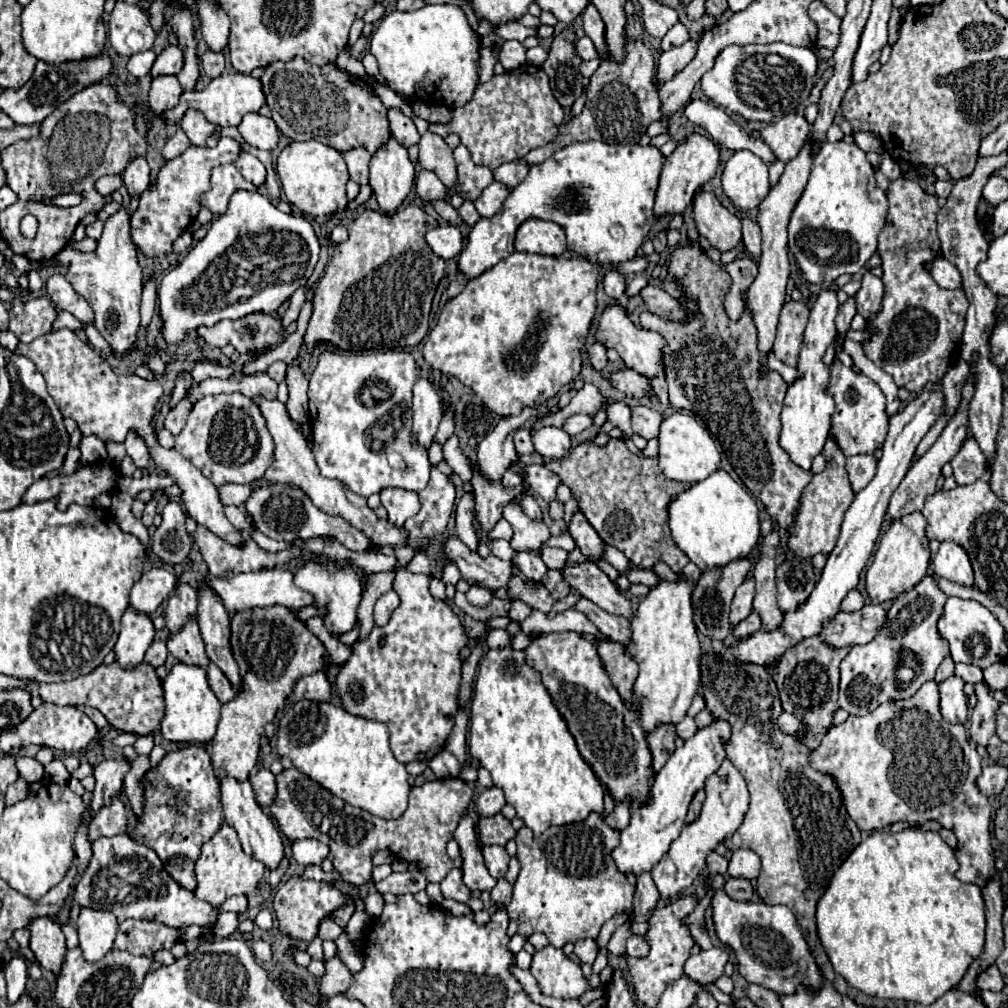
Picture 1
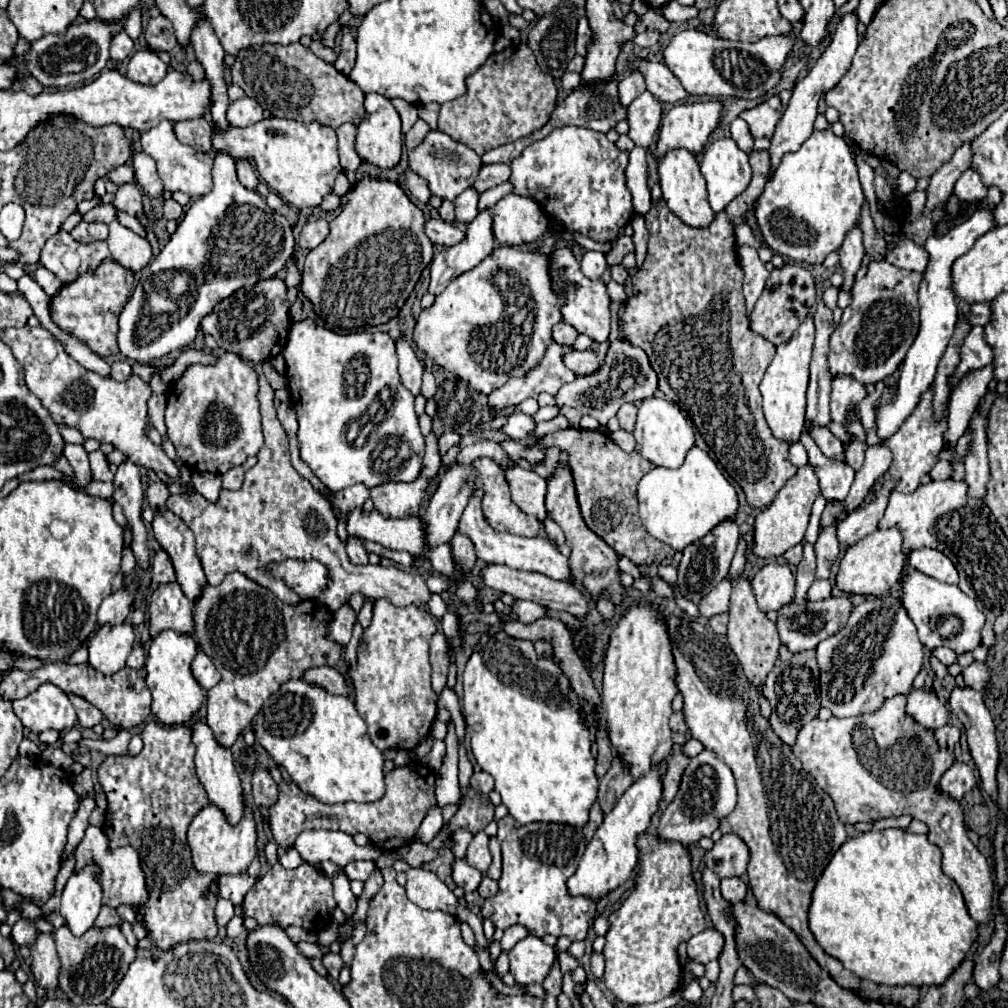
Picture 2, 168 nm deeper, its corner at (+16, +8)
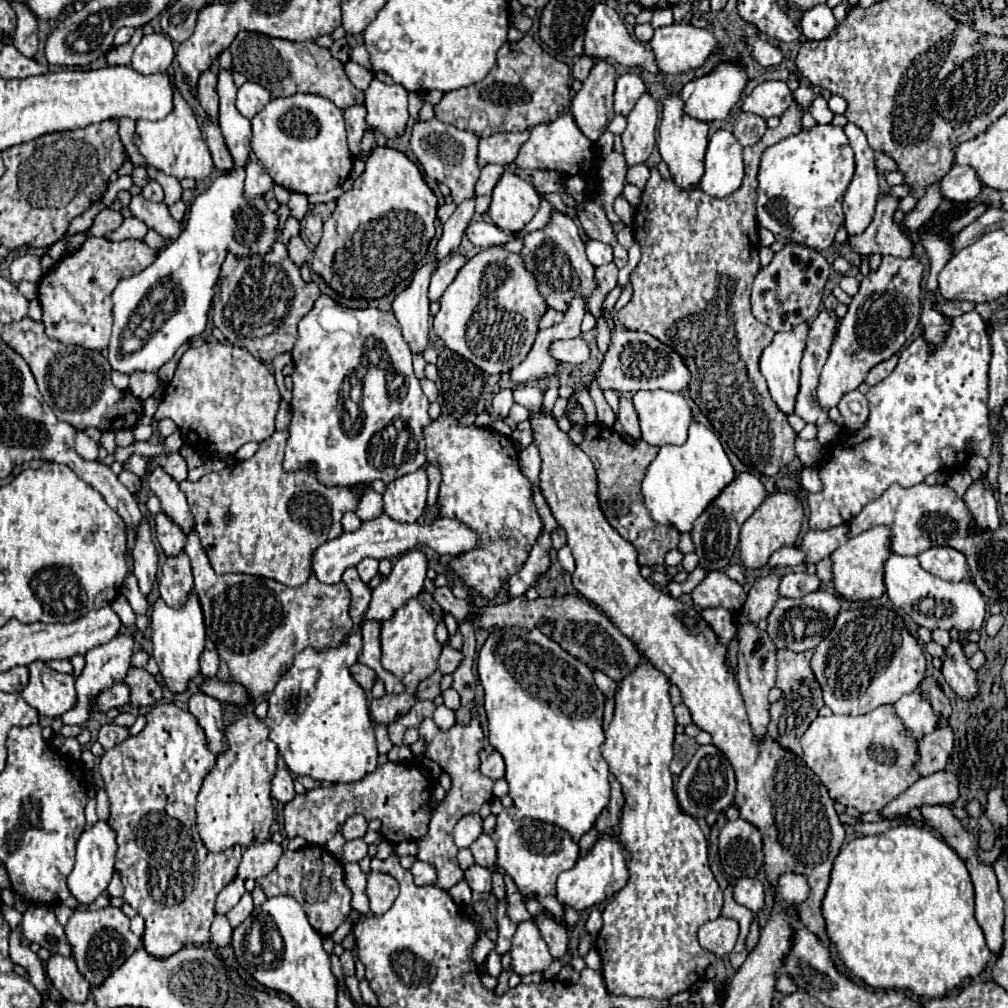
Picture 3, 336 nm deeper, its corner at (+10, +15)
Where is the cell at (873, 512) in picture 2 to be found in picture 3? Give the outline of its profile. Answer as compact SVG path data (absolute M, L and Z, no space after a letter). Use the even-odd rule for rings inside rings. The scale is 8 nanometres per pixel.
M848 523L826 531L808 531L798 545L798 549L806 555L804 565L816 565L818 561L826 559L838 545L846 543L848 541L846 529L848 529Z

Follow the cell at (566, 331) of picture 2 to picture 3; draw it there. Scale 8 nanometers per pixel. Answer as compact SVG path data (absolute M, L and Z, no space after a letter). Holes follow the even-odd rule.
M546 309L546 313L540 317L538 327L540 327L540 329L546 329L546 327L550 327L550 325L556 325L558 321L562 321L562 313L558 313L558 311L554 311L554 309Z

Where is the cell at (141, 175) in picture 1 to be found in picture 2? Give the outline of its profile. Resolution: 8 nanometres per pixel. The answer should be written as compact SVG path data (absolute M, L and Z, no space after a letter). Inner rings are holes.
M126 182L126 184L118 186L112 204L114 204L118 210L124 210L124 212L128 212L128 214L132 214L132 216L140 216L140 212L144 212L140 186L138 186L136 182Z

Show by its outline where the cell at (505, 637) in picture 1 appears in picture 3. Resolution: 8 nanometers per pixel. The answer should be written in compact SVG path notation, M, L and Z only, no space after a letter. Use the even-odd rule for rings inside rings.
M644 663L634 669L624 681L620 681L620 689L618 689L618 697L616 697L616 711L614 711L614 719L610 723L610 727L606 729L606 741L602 743L602 757L606 759L608 767L610 767L610 773L616 777L616 781L620 783L622 787L622 793L624 793L624 807L622 807L622 815L620 815L620 845L626 849L626 853L630 855L628 859L628 873L630 873L630 879L626 883L624 889L618 891L616 899L610 901L606 905L606 909L602 911L602 919L604 919L604 925L596 937L596 951L602 959L602 979L604 979L604 985L606 989L612 993L612 995L626 995L626 997L654 997L654 999L668 999L676 993L682 993L682 991L688 991L698 979L704 977L704 971L710 963L716 961L716 955L702 949L700 943L698 943L698 937L696 937L696 931L702 923L710 921L710 919L718 919L720 917L720 909L722 909L722 889L718 887L716 879L714 879L714 873L710 869L710 863L708 863L708 839L706 835L702 833L698 821L684 813L680 803L678 803L678 797L674 793L674 783L672 783L672 773L668 769L670 761L672 761L672 741L674 741L674 727L676 727L676 721L674 721L674 711L672 711L672 703L670 703L670 695L668 695L668 679L656 669L652 667L650 663Z

